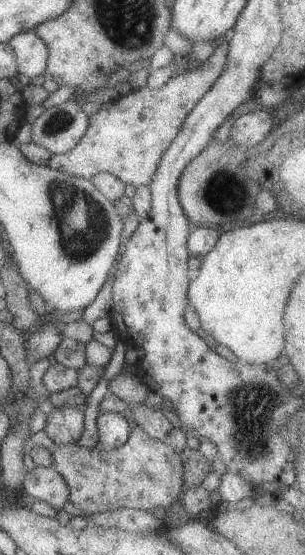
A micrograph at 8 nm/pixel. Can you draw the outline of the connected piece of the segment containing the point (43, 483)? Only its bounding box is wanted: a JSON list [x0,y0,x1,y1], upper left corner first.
[22,467,69,511]

